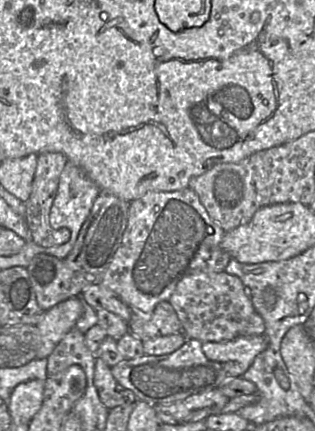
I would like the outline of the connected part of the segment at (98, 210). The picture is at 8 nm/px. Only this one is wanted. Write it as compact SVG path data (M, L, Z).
M101 190L69 254L64 258L57 258L47 253L39 253L33 258L26 269L37 302L44 312L63 300L80 296L88 287L101 283L107 267L121 244L128 222L129 204Z

